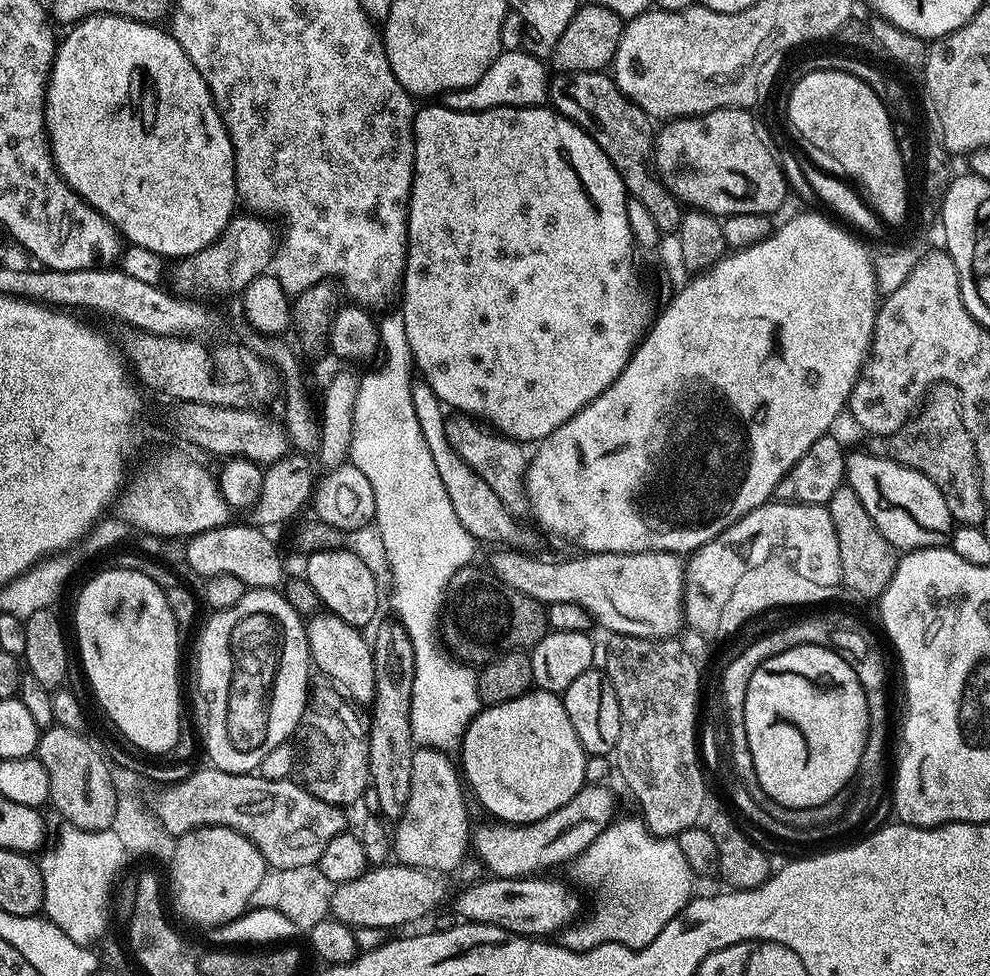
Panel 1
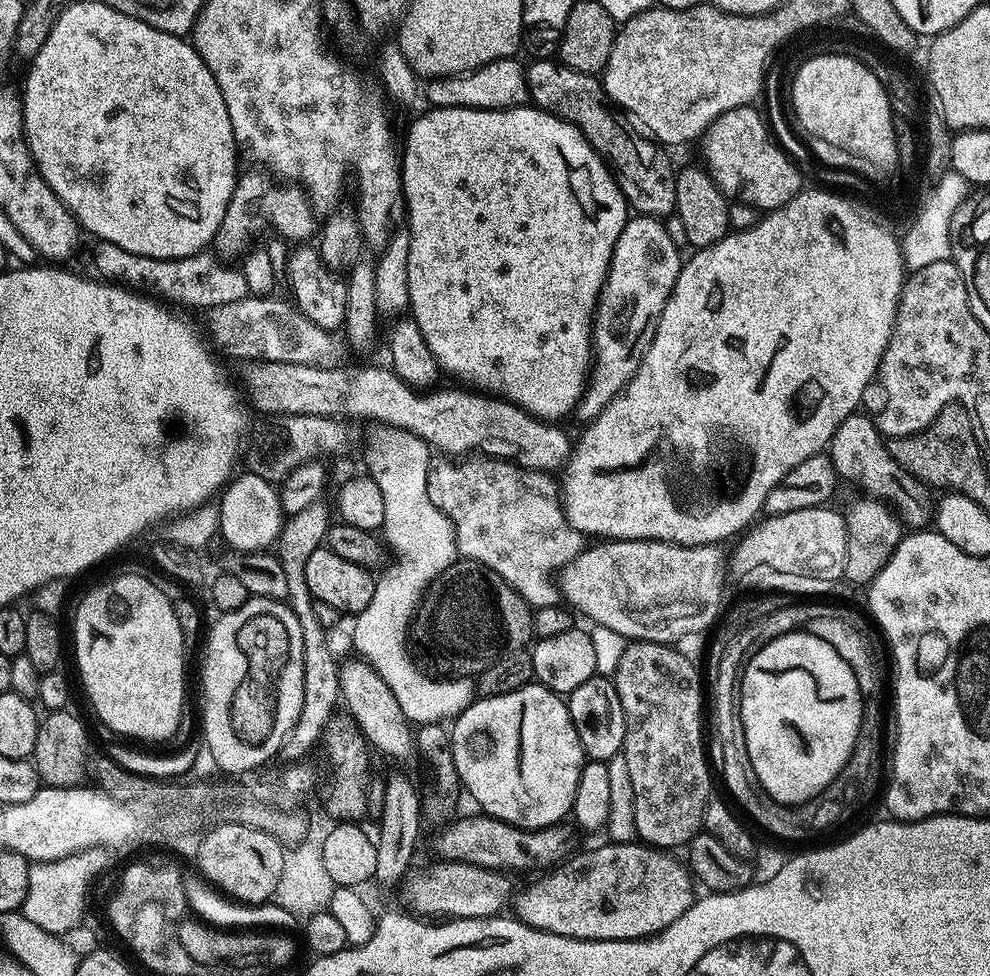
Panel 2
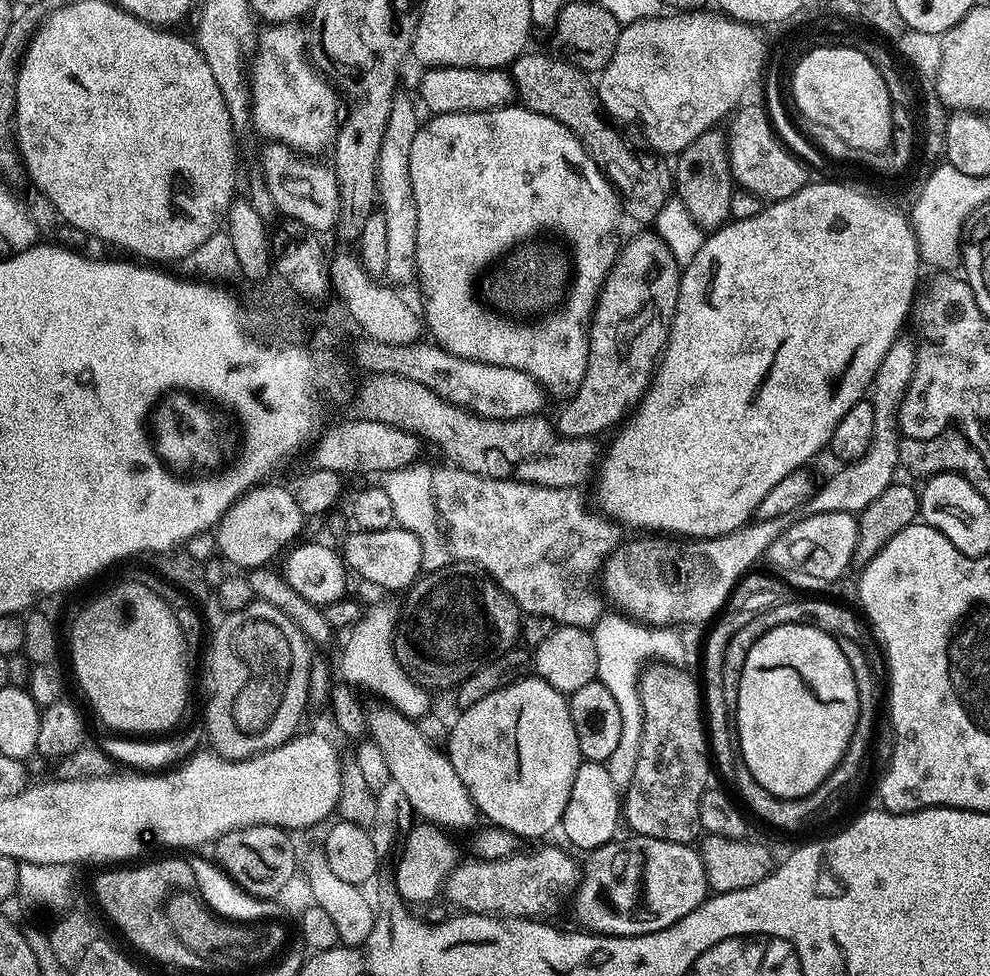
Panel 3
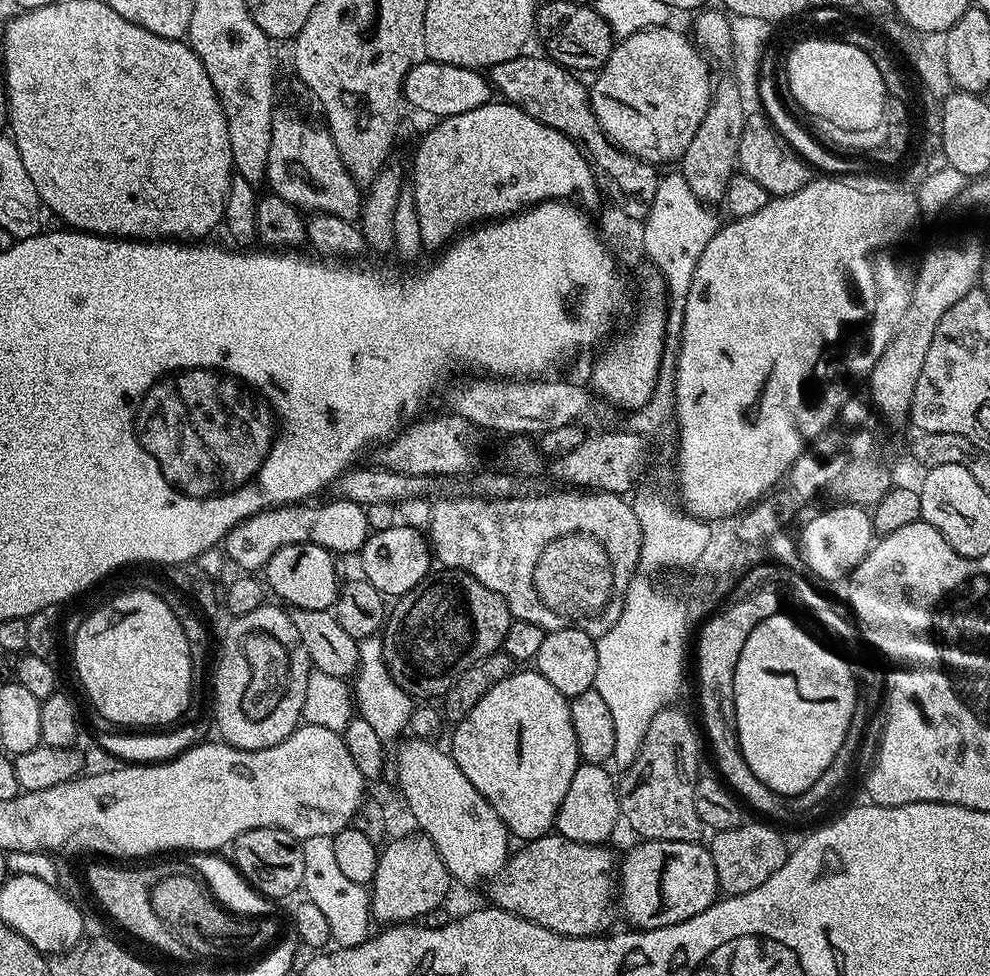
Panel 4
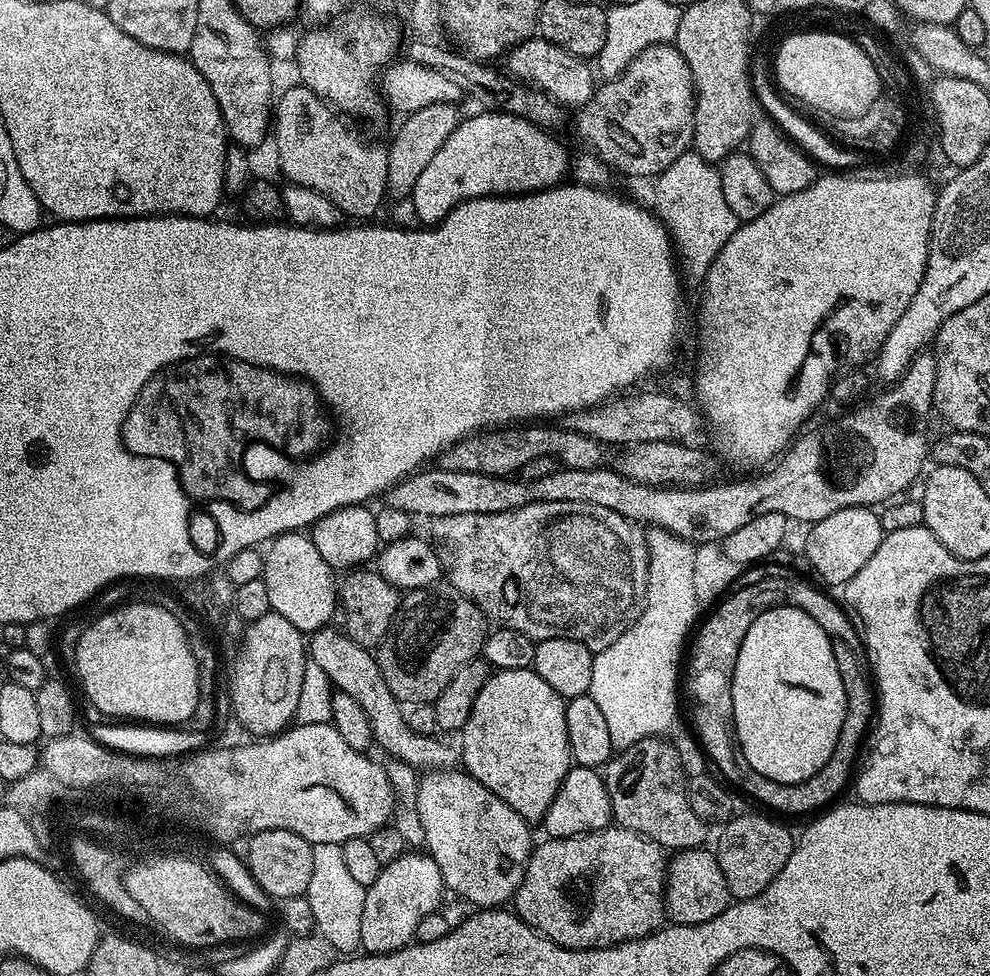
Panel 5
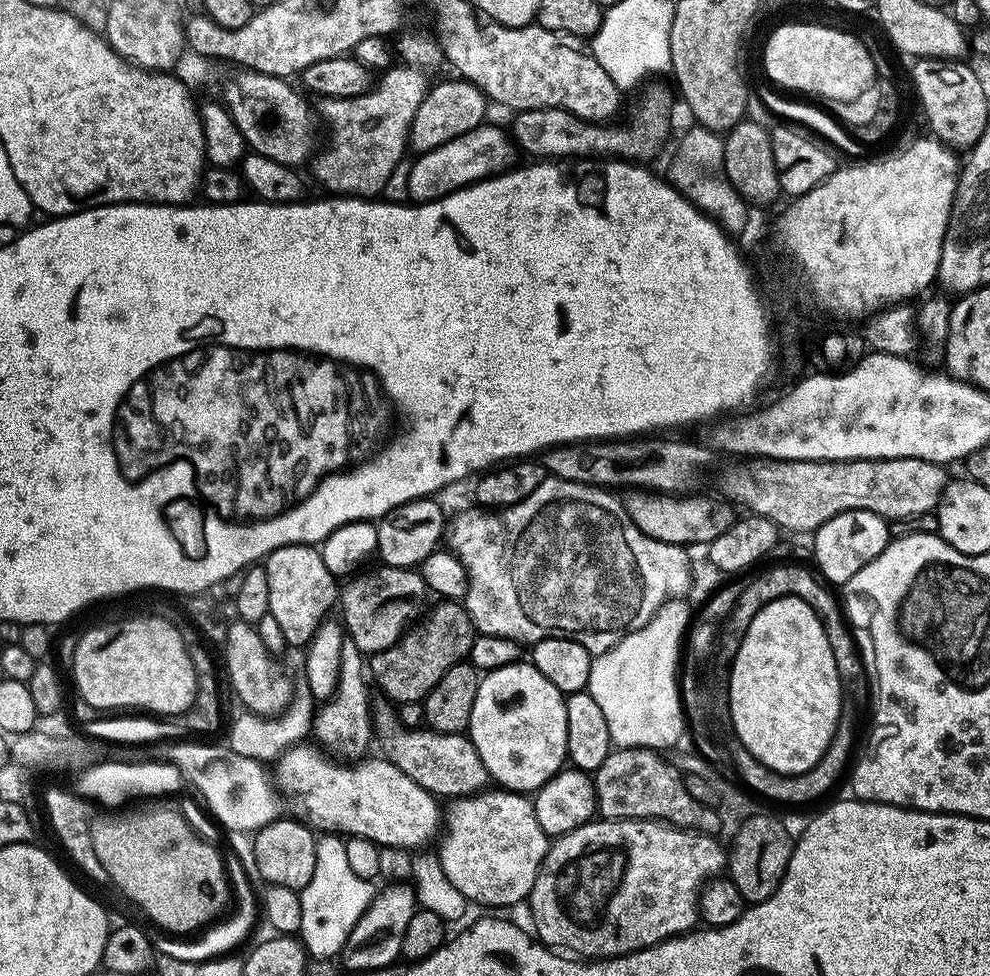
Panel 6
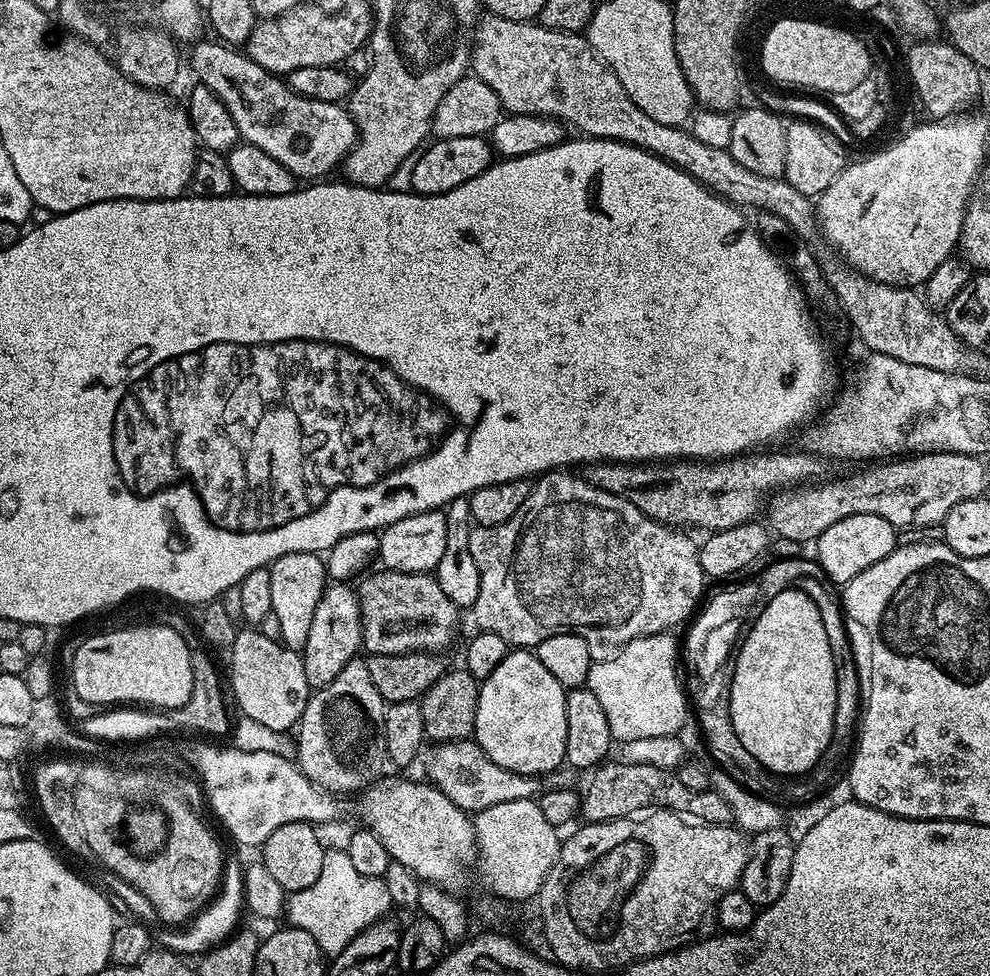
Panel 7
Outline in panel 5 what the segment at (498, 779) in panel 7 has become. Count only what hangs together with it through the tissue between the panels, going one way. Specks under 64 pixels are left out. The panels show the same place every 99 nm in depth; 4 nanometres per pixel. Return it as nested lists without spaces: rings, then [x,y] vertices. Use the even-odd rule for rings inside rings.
[[[325,626],[311,633],[306,640],[306,652],[311,663],[322,666],[322,670],[328,679],[331,680],[333,689],[350,694],[362,710],[370,718],[372,727],[372,738],[377,745],[381,744],[385,748],[389,757],[396,757],[410,767],[417,770],[435,770],[438,768],[452,768],[457,763],[458,756],[443,744],[436,740],[435,735],[423,736],[410,726],[406,726],[406,721],[402,719],[400,701],[390,694],[390,686],[386,686],[386,678],[382,678],[382,670],[378,666],[375,655],[369,649],[355,644],[339,627]]]

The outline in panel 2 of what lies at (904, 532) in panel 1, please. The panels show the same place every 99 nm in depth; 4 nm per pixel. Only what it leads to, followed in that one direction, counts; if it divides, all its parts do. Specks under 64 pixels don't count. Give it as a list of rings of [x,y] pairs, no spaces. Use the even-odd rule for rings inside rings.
[[[853,414],[846,417],[842,422],[842,426],[838,426],[838,430],[831,436],[828,455],[831,458],[831,464],[836,468],[837,477],[839,477],[841,481],[849,480],[850,483],[857,484],[857,486],[864,491],[861,493],[884,501],[909,529],[927,529],[934,520],[934,500],[928,497],[928,495],[930,495],[929,489],[920,480],[914,479],[905,468],[898,466],[898,462],[894,462],[885,437],[881,436],[879,430],[876,429],[875,419],[873,419],[871,415],[860,415],[861,414]]]

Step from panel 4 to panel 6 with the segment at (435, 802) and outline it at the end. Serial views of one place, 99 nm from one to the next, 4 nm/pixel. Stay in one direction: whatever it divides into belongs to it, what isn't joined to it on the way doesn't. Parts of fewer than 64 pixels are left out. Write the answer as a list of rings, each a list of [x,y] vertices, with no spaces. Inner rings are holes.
[[[480,790],[468,796],[458,796],[449,803],[452,805],[442,812],[444,837],[440,840],[438,855],[446,878],[450,878],[450,882],[454,882],[458,890],[462,890],[469,902],[500,908],[503,904],[527,901],[534,886],[534,878],[544,865],[550,838],[544,833],[542,826],[538,826],[536,805],[527,795],[507,790],[488,791]]]

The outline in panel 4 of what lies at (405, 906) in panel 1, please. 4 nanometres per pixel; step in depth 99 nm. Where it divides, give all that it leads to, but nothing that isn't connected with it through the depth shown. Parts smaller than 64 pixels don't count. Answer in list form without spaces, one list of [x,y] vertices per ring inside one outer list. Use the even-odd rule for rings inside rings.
[[[559,834],[540,836],[515,849],[504,869],[492,877],[491,903],[563,936],[598,936],[611,929],[617,868],[604,844],[574,842]]]

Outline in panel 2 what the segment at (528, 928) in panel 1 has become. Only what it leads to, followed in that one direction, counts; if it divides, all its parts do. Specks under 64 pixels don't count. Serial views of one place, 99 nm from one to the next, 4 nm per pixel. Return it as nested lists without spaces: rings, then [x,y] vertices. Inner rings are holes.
[[[640,842],[607,843],[577,856],[569,855],[563,862],[545,871],[548,873],[541,880],[526,885],[521,892],[519,889],[514,896],[515,919],[531,928],[575,940],[642,940],[645,936],[655,936],[670,926],[674,918],[682,918],[682,914],[686,914],[694,902],[694,880],[689,869],[672,857],[675,855]]]

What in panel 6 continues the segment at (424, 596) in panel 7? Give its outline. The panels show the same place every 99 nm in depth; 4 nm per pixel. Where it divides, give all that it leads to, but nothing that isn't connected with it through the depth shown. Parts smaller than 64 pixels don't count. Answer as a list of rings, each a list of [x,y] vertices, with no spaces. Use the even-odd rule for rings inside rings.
[[[379,567],[373,572],[364,572],[361,576],[353,575],[347,581],[349,584],[345,588],[343,585],[338,592],[338,608],[339,611],[344,611],[342,627],[347,639],[361,654],[381,652],[398,643],[410,621],[417,615],[416,599],[426,592],[423,577],[417,573],[415,576],[412,573],[415,571],[409,567]]]

